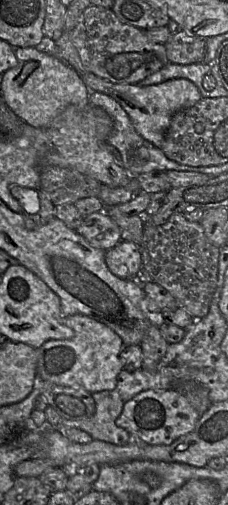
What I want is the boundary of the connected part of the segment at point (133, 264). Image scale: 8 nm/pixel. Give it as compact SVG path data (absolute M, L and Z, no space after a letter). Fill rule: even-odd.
M121 240L115 247L105 251L105 262L115 276L126 280L135 279L142 268L139 246Z

